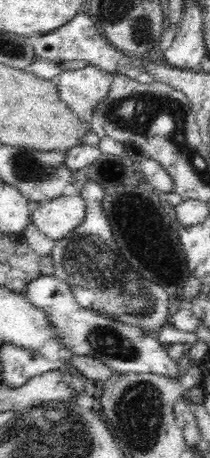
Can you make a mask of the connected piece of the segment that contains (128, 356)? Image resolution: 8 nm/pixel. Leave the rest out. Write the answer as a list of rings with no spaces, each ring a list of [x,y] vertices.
[[[41,275],[26,286],[24,293],[26,293],[24,297],[28,297],[30,303],[48,313],[50,325],[56,327],[56,333],[58,333],[58,337],[60,337],[58,342],[62,348],[68,348],[68,350],[71,350],[75,355],[92,356],[100,360],[100,362],[106,363],[106,366],[110,367],[112,372],[116,373],[152,373],[172,377],[172,379],[182,378],[182,374],[179,371],[179,364],[168,356],[168,347],[166,345],[158,341],[156,337],[148,335],[148,333],[140,329],[140,327],[134,327],[109,317],[108,315],[100,314],[98,311],[92,309],[82,308],[76,302],[72,289],[60,278],[53,275]]]

